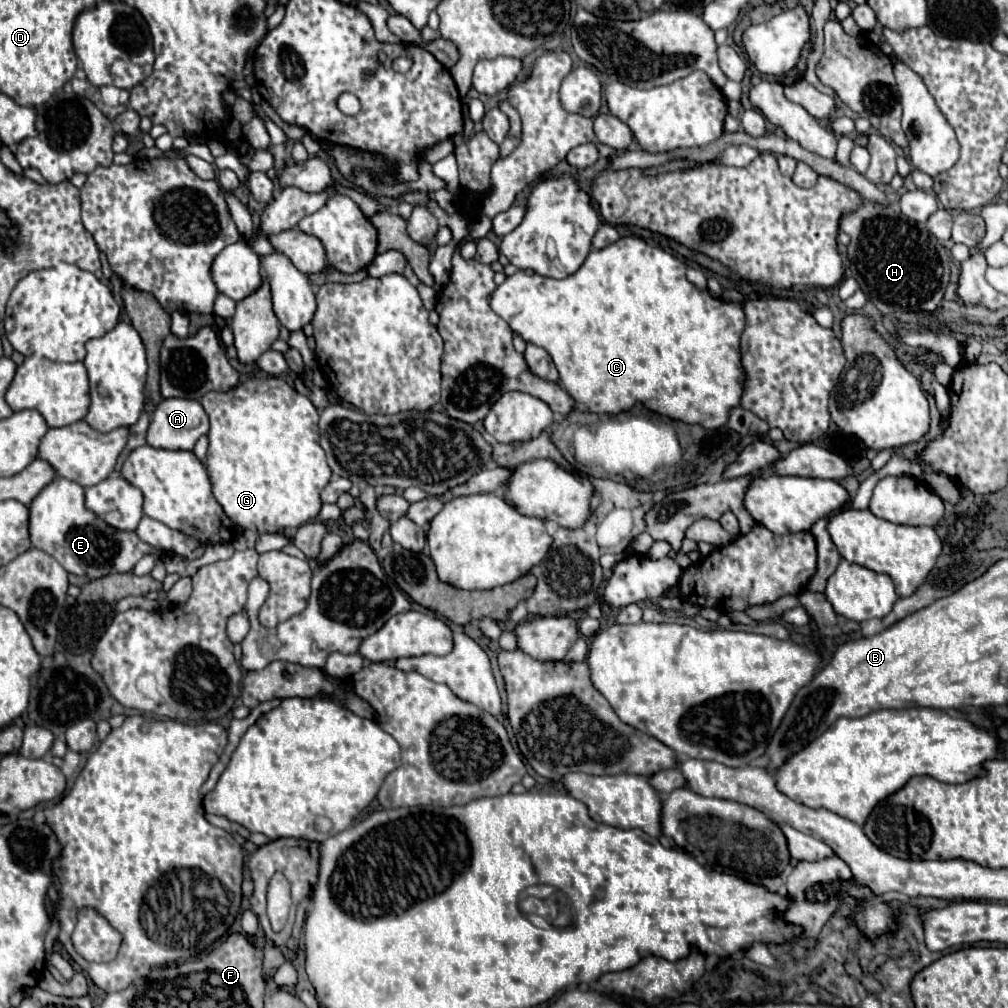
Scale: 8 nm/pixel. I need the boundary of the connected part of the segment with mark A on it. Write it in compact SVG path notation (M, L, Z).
M163 399L157 409L151 415L149 431L147 431L147 443L151 447L159 449L187 449L191 451L195 447L195 441L209 431L209 419L205 409L195 399Z

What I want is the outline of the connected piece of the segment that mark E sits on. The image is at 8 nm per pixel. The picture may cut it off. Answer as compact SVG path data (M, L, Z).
M57 477L29 505L29 533L33 547L53 555L69 573L101 579L111 573L129 573L145 555L159 549L143 543L135 531L117 531L85 507L85 489L69 479Z

